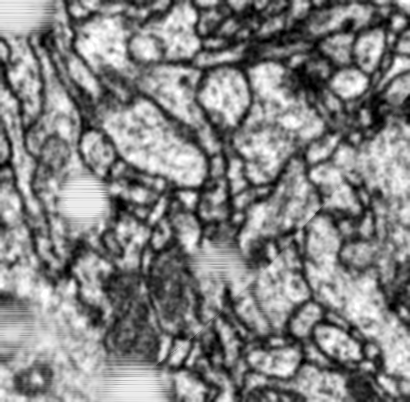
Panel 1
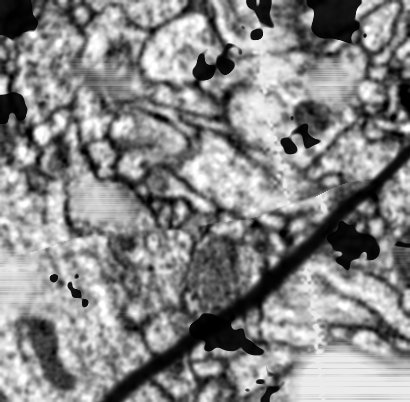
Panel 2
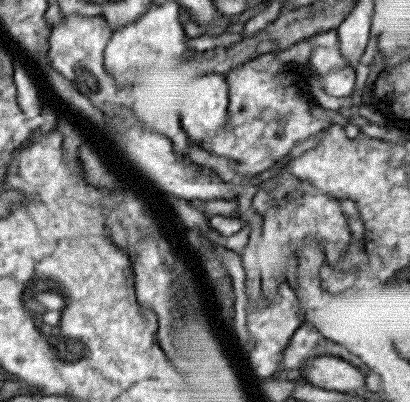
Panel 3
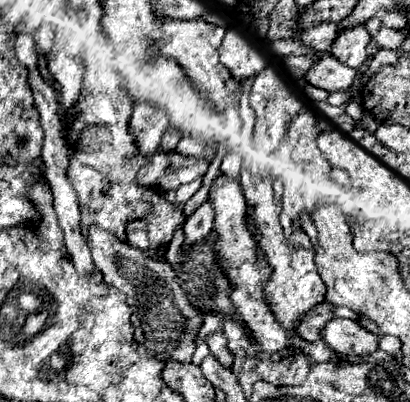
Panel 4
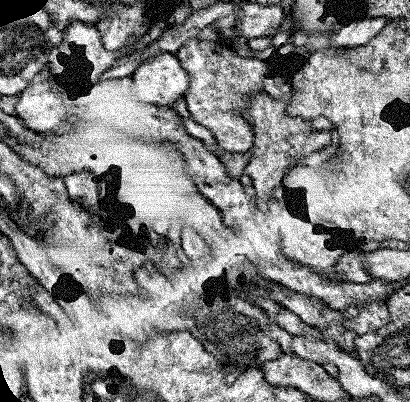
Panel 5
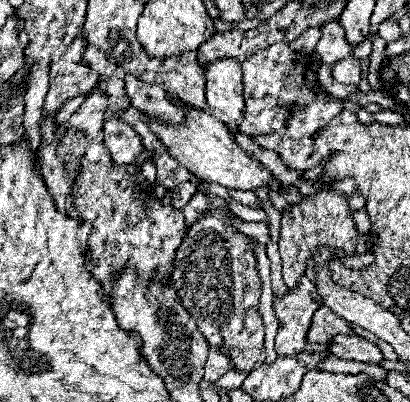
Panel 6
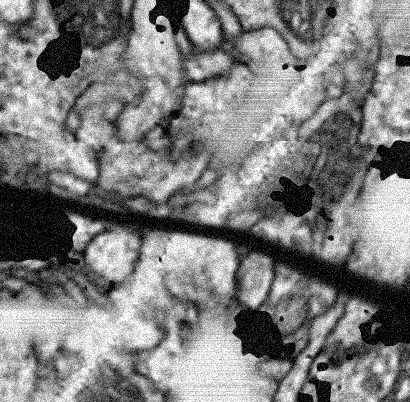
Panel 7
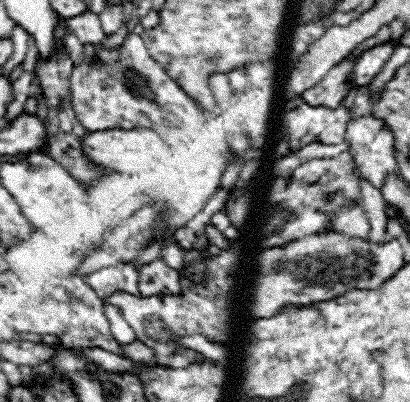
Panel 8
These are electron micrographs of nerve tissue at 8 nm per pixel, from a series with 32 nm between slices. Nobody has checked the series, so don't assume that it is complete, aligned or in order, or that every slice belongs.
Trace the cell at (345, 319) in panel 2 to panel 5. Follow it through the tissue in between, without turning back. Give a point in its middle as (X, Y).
(350, 269)

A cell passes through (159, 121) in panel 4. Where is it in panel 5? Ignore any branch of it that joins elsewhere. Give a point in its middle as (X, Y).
(84, 187)

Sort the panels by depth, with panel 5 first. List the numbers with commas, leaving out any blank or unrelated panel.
5, 4, 1, 7, 3, 6, 8, 2

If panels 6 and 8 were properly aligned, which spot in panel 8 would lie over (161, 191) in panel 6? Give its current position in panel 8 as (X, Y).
(208, 254)

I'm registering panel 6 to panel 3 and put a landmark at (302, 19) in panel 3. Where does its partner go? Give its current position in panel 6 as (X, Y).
(307, 9)

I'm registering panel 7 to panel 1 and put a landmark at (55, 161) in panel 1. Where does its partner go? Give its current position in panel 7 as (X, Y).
(295, 306)

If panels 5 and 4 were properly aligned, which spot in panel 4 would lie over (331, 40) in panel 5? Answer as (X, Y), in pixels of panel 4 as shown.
(378, 130)

